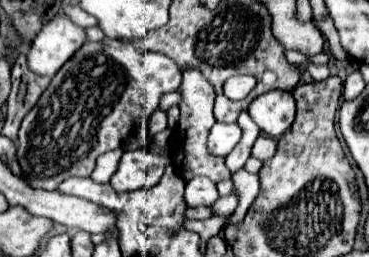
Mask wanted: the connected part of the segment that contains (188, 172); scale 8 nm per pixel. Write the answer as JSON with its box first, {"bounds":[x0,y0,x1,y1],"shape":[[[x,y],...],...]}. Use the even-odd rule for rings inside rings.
{"bounds":[171,68,231,181],"shape":[[[188,68],[182,70],[182,81],[179,89],[181,89],[181,95],[183,95],[183,99],[179,103],[181,119],[179,119],[179,123],[177,123],[177,127],[173,131],[173,139],[175,139],[175,145],[179,149],[171,149],[173,157],[177,157],[177,165],[175,167],[179,169],[183,179],[191,179],[195,175],[205,175],[211,181],[229,179],[231,171],[225,165],[225,157],[215,157],[207,149],[207,137],[209,137],[209,131],[211,131],[213,123],[215,123],[215,115],[213,115],[215,91],[213,91],[213,87],[199,73],[199,69]],[[179,153],[181,153],[181,157],[179,157]]]}

